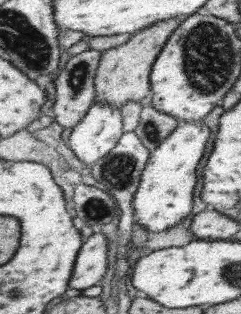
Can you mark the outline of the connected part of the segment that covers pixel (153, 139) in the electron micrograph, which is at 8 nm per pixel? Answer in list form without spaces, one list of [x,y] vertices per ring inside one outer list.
[[[149,95],[142,98],[139,103],[139,119],[132,131],[151,153],[158,143],[174,130],[177,120],[169,114],[156,110]]]

